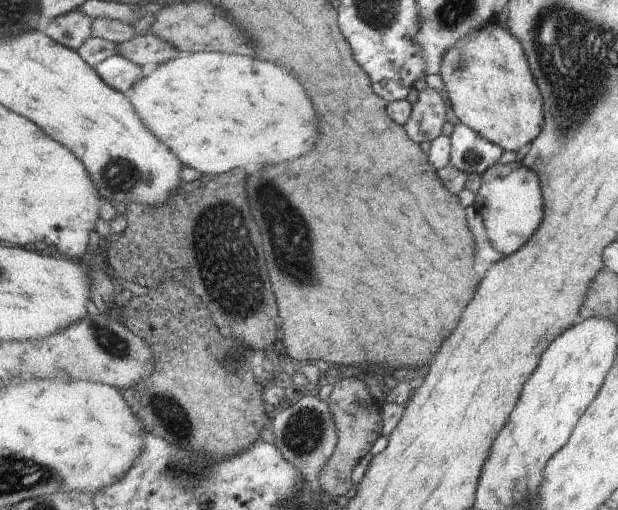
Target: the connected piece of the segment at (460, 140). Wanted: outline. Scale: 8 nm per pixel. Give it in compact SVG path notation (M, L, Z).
M459 122L453 126L450 137L450 162L464 173L486 173L502 155L502 149L482 137L469 125Z

